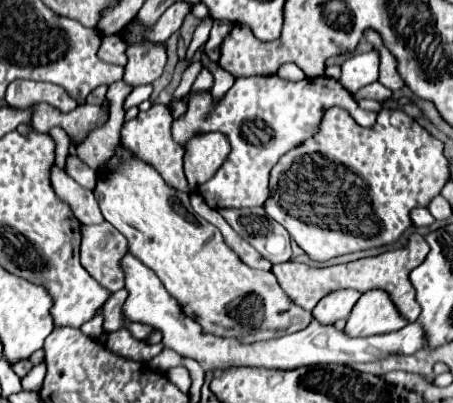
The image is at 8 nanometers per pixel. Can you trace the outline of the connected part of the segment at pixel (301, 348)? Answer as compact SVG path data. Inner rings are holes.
M127 255L123 259L123 269L125 269L125 289L129 291L129 297L123 305L123 313L127 313L127 321L141 321L141 323L159 327L163 331L163 345L167 349L173 349L183 357L191 357L191 359L199 361L205 371L209 371L209 369L227 371L233 367L297 369L297 367L317 365L317 363L353 365L353 363L379 361L379 359L385 359L395 353L411 355L425 347L421 327L417 327L417 323L409 323L395 333L359 339L359 337L349 337L343 331L337 331L333 325L325 327L325 325L319 325L317 321L313 321L303 331L283 335L281 339L255 343L255 345L243 345L237 339L217 339L215 335L201 335L201 327L181 311L179 301L165 289L165 285L159 281L159 277L153 271L149 271L145 265L141 265L139 259L135 259L133 255Z

